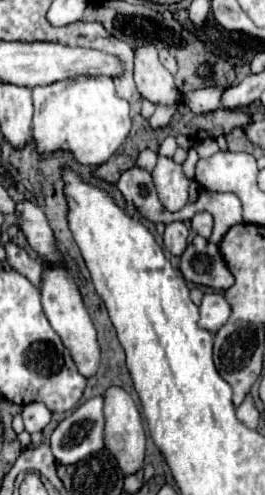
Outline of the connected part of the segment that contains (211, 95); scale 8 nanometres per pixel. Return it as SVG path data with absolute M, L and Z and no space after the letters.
M203 88L203 90L193 90L183 96L183 102L195 112L195 114L205 114L211 110L219 108L219 98L221 98L223 88Z

